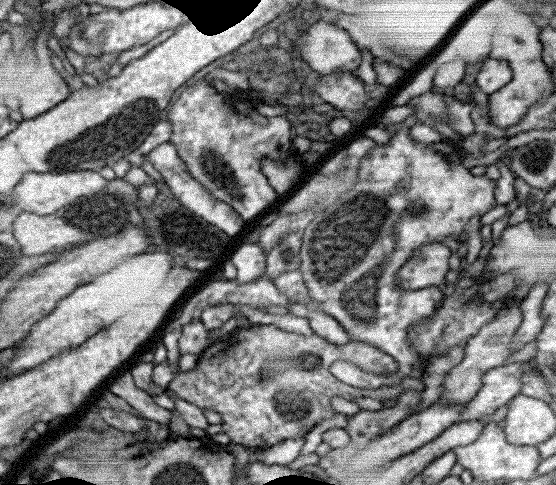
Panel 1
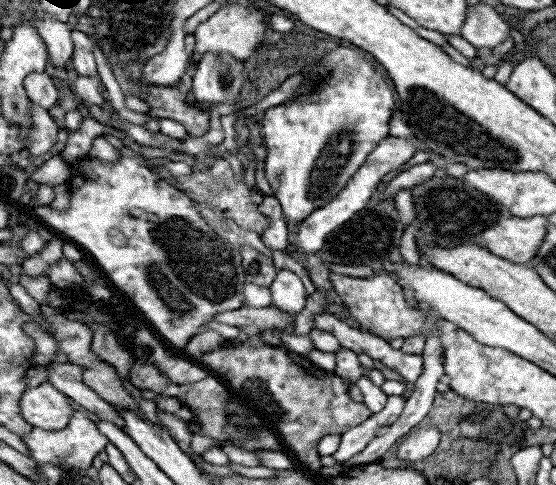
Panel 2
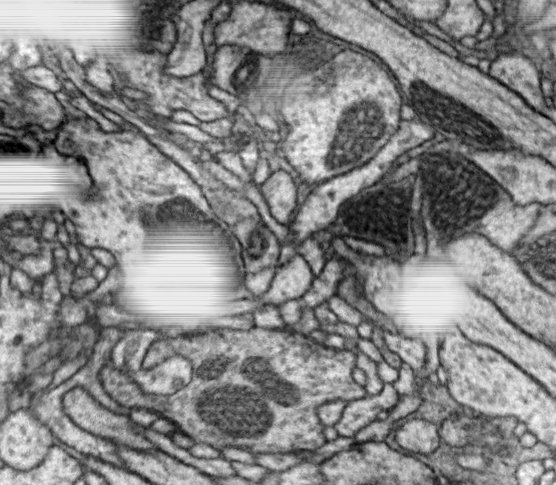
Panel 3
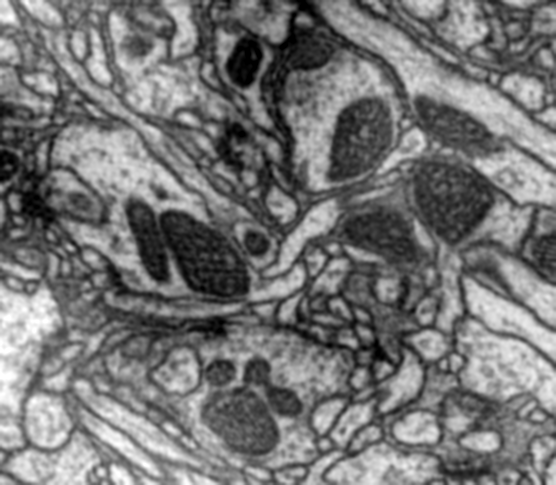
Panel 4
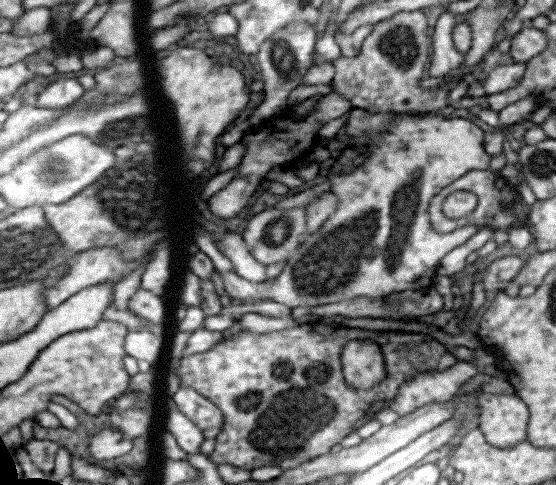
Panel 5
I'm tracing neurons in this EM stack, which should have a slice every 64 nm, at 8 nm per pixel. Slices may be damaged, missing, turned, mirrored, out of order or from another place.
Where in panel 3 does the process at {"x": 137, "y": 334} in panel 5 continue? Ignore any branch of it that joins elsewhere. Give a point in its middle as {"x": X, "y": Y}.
{"x": 412, "y": 353}

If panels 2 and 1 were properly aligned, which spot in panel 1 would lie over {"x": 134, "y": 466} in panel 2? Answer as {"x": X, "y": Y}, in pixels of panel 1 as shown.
{"x": 417, "y": 470}

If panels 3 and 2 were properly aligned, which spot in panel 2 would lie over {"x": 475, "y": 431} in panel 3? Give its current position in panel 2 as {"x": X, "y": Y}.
{"x": 475, "y": 422}

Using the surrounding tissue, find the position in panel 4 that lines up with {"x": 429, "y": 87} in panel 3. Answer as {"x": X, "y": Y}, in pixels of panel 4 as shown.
{"x": 433, "y": 96}

